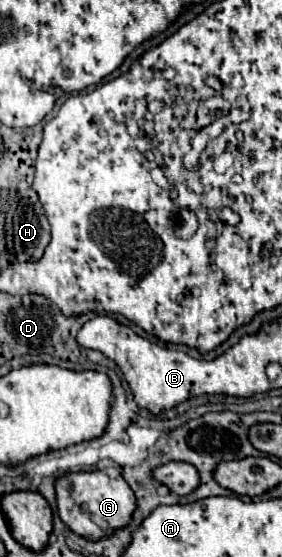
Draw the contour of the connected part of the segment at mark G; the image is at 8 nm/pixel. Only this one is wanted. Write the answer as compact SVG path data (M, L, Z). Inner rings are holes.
M104 471L92 473L68 473L56 481L58 513L64 525L88 541L98 541L102 537L112 537L114 531L124 529L132 523L132 513L136 509L136 497L130 485L122 479L110 479Z

